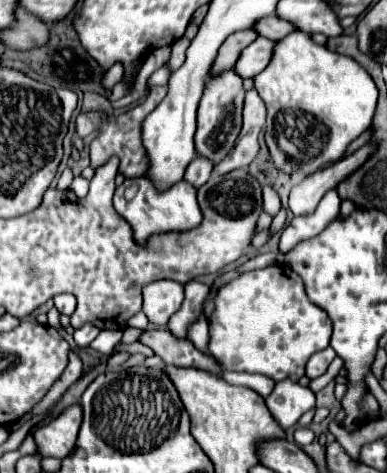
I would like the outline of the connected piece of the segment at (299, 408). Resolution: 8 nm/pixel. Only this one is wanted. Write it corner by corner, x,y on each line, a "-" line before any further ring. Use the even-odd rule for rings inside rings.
278,381
274,391
266,397
266,405
272,417
284,427
296,425
296,421
314,407
314,393
308,387
302,387
294,381

